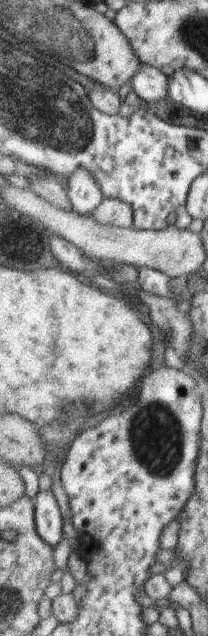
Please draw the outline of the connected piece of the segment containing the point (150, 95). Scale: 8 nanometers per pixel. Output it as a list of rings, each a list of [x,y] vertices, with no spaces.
[[[144,64],[131,83],[140,102],[153,105],[169,97],[169,78],[161,69]]]

